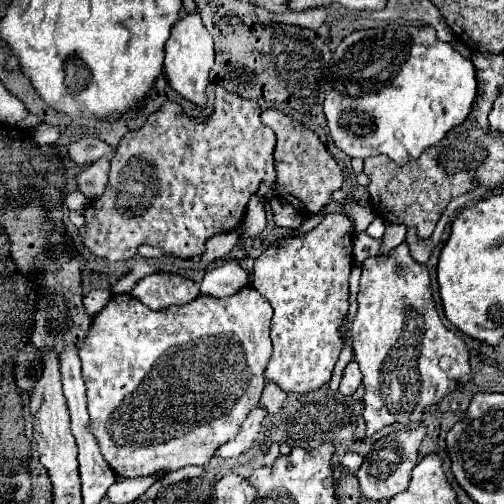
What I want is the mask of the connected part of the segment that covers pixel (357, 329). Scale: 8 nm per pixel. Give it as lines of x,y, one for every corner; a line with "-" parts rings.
398,246
390,256
368,258
362,264
360,292
358,292
358,312
352,322
352,346
354,358
360,364
364,376
366,396
364,396
364,420
366,436
376,434
388,424
418,424
422,414
432,404
442,402
444,396
460,388
470,380
470,352
466,342
450,332
436,310
432,298
428,268
416,264
410,256
408,246

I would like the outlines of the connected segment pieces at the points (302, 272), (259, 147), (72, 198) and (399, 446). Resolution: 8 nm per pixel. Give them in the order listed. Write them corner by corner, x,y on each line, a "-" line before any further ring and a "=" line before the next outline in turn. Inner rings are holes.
330,212
310,234
282,238
254,262
252,286
274,308
274,352
264,376
284,392
304,394
330,382
334,364
342,352
338,324
350,306
348,278
353,267
352,238
352,222
344,214
=
218,88
216,90
216,108
214,108
214,114
208,118
206,124
200,124
192,118
188,118
184,114
184,110
174,104
174,102
166,102
160,112
152,114
148,118
148,122
144,124
144,128
140,130
134,130
134,132
128,132
120,146
116,148
112,160
110,160
110,180
106,184
106,190
100,198
96,200
90,200
84,208
84,226
78,228
80,230
80,236
84,240
84,246
98,258
104,258
108,262
118,262
118,260
130,260
136,252
138,252
138,246
142,244
150,244
150,246
158,246
162,248
164,252
170,252
178,258
194,258
194,256
200,256
204,252
204,244
208,238
212,238
214,234
222,234
222,232
232,232
232,230
238,230
240,228
240,222
244,218
244,208
248,204
248,200
258,192
260,184
262,182
268,182
272,184
276,180
276,170
274,170
274,146
276,146
276,136
274,132
262,124
260,120
260,106
256,100
242,100
240,96
234,96
234,94
228,94
224,88
=
74,190
74,192
66,194
64,204
66,204
68,210
76,210
76,212
80,212
80,210
84,208
84,204
86,204
86,196
82,196
78,190
=
418,426
412,430
392,432
384,438
380,438
378,442
374,442
372,452
368,452
362,468
356,474
362,496
368,500
390,500
396,494
404,492
410,484
410,472
418,464
418,446
424,436
426,436
426,428

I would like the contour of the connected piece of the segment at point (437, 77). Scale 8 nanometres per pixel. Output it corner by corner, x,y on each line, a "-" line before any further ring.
388,24
384,28
358,30
346,36
332,54
330,84
324,100
324,114
334,144
350,158
368,158
388,154
398,166
406,166
410,158
418,158
424,148
434,146
450,128
462,124
470,114
476,98
476,68
456,52
450,44
436,38
432,26

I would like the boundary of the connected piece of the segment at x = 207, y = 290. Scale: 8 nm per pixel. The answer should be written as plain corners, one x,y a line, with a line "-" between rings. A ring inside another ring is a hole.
226,260
222,266
204,274
200,282
200,292
214,298
224,298
236,294
240,288
248,286
248,272
236,260

